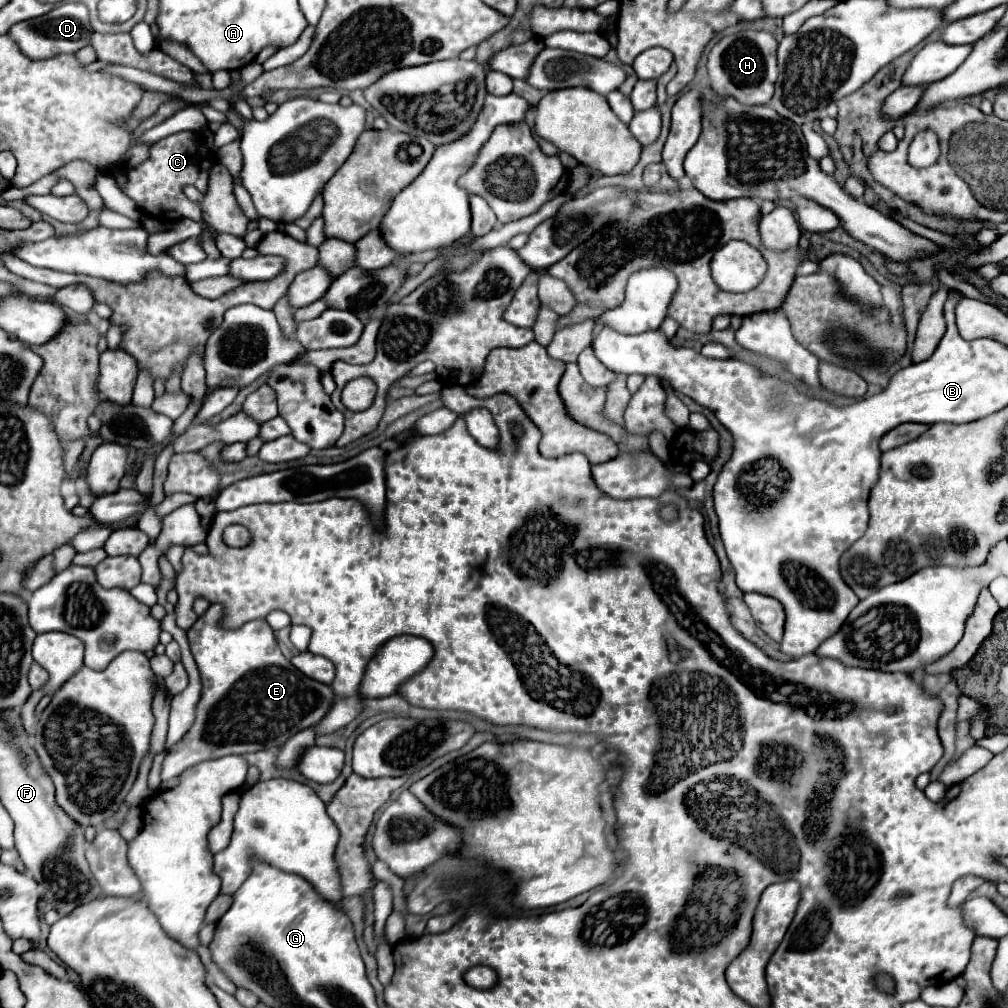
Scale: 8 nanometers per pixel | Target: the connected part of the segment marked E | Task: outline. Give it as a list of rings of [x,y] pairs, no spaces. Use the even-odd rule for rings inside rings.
[[[210,605],[208,611],[200,615],[198,621],[188,629],[190,651],[200,671],[202,697],[196,705],[196,719],[192,727],[184,733],[184,737],[176,745],[170,747],[170,751],[162,761],[162,773],[160,773],[162,781],[178,777],[184,769],[200,761],[282,747],[290,739],[290,735],[320,723],[326,717],[326,713],[334,707],[332,703],[336,703],[336,693],[332,693],[330,685],[314,681],[300,671],[296,675],[296,667],[288,659],[284,659],[284,655],[276,645],[272,627],[264,619],[248,621],[236,631],[226,631],[218,625],[220,617],[222,617],[222,607]]]

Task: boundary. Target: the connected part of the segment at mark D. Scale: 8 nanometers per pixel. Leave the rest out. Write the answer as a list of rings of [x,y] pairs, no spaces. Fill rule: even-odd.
[[[64,3],[42,17],[20,21],[20,23],[12,25],[8,29],[8,37],[10,35],[26,57],[50,59],[50,57],[56,57],[62,53],[74,53],[74,51],[86,47],[90,41],[92,29],[90,29],[90,21],[88,21],[88,9],[84,3]]]

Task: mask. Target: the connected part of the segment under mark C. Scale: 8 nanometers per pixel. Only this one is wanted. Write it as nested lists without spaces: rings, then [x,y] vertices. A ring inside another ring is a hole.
[[[180,131],[174,135],[168,135],[160,141],[156,141],[150,147],[150,155],[146,161],[134,167],[126,167],[126,183],[120,185],[122,193],[126,193],[130,199],[136,201],[138,209],[146,215],[152,215],[158,221],[178,221],[178,219],[202,219],[202,209],[200,203],[186,199],[182,193],[184,185],[194,185],[200,193],[208,191],[208,181],[210,181],[210,169],[216,165],[216,157],[208,149],[208,153],[202,155],[206,145],[202,143],[200,135],[194,131]]]

